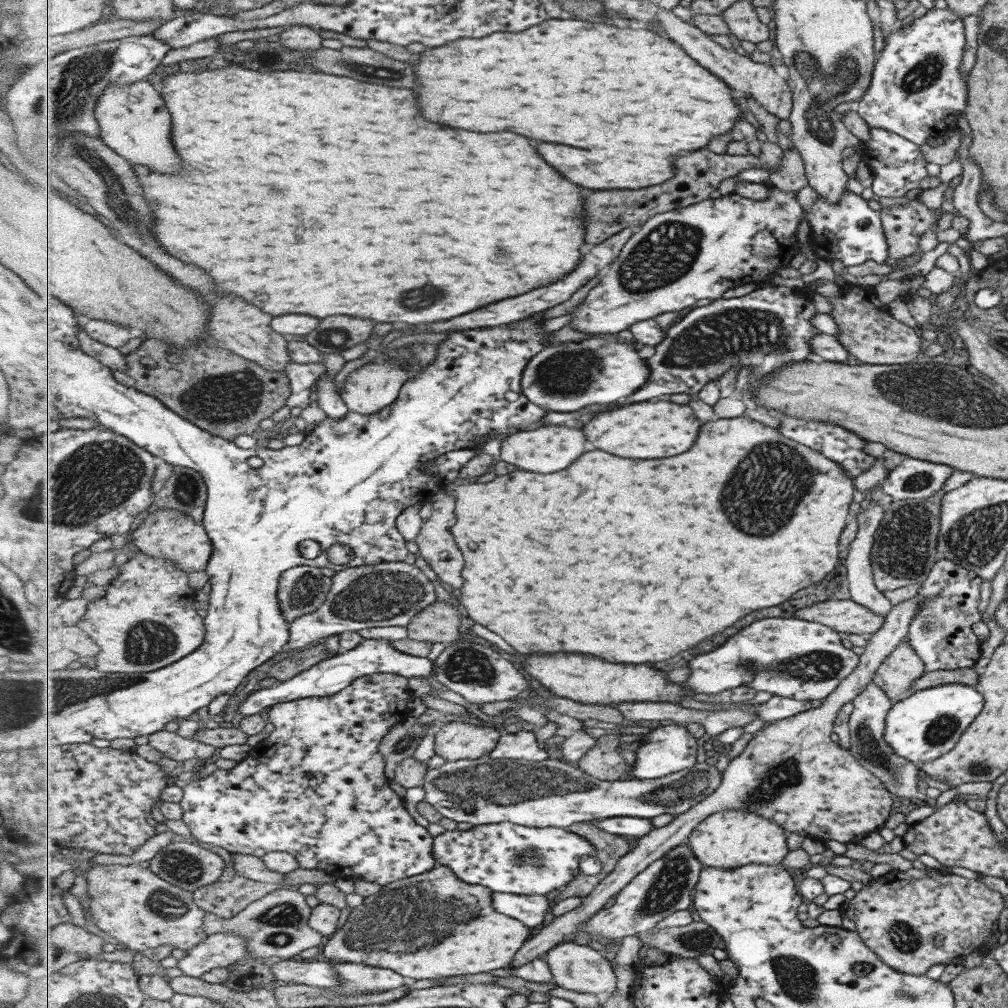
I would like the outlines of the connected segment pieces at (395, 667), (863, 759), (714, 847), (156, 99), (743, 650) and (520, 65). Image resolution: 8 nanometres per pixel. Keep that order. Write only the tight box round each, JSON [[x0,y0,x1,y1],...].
[[238,639,433,717],[848,680,930,804],[689,808,789,868],[96,81,181,174],[684,616,857,700],[415,16,744,191]]

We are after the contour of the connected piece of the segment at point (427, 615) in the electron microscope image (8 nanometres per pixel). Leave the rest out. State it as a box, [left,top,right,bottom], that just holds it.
[408,600,461,645]

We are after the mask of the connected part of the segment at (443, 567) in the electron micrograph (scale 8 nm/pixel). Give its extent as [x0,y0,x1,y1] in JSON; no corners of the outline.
[415,491,465,590]

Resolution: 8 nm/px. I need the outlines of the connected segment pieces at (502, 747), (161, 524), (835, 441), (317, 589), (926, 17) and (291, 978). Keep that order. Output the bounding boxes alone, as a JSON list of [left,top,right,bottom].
[[488,730,549,762],[129,508,214,572],[764,408,877,478],[280,566,333,622],[854,7,969,145],[271,959,340,989]]

